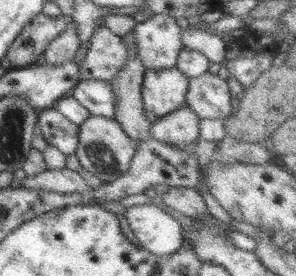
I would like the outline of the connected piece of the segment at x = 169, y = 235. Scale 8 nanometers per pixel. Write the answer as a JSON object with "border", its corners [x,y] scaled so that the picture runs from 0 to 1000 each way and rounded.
{"border":[[[446,743],[419,779],[432,844],[500,913],[551,931],[618,895],[625,844],[608,808],[534,743]]]}

